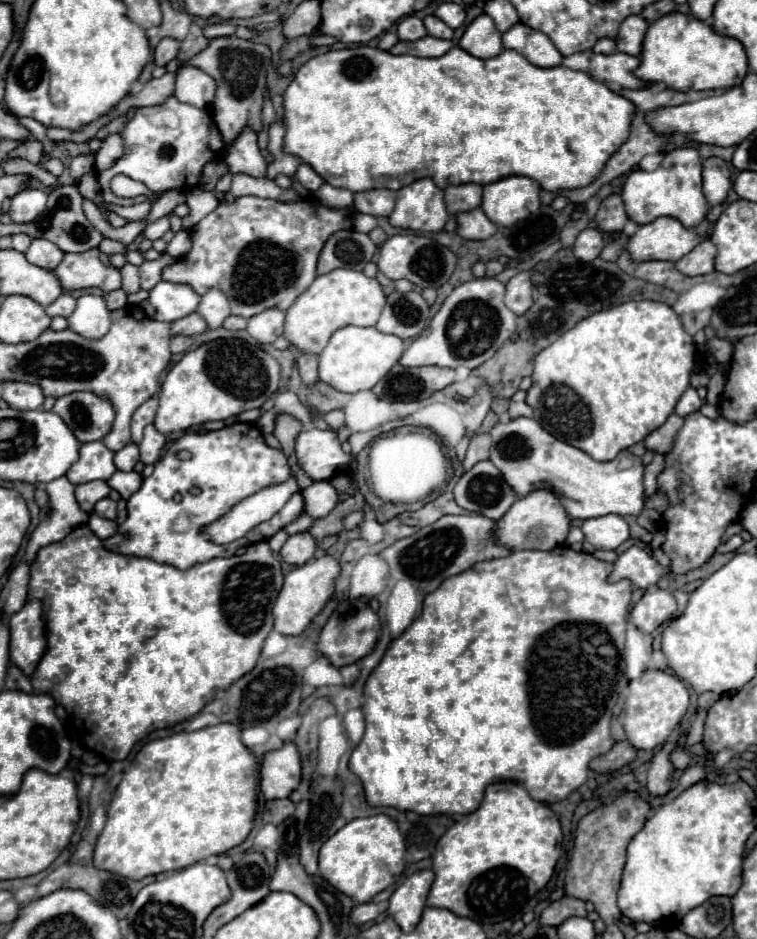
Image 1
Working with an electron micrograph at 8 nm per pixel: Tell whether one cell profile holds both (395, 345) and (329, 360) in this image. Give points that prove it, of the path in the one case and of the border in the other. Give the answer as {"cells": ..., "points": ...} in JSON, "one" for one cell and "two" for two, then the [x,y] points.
{"cells":"one","points":[[329,366]]}

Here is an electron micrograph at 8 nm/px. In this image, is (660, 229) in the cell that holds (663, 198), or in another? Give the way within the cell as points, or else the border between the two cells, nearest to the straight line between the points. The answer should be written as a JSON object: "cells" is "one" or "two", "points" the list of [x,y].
{"cells":"two","points":[[640,226],[651,223],[658,219],[658,217],[673,217],[682,223],[684,227],[695,228]]}

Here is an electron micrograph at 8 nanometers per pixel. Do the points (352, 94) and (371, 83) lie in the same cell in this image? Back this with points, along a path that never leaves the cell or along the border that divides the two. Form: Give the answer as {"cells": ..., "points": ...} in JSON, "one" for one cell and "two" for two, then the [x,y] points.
{"cells":"one","points":[[361,91]]}

